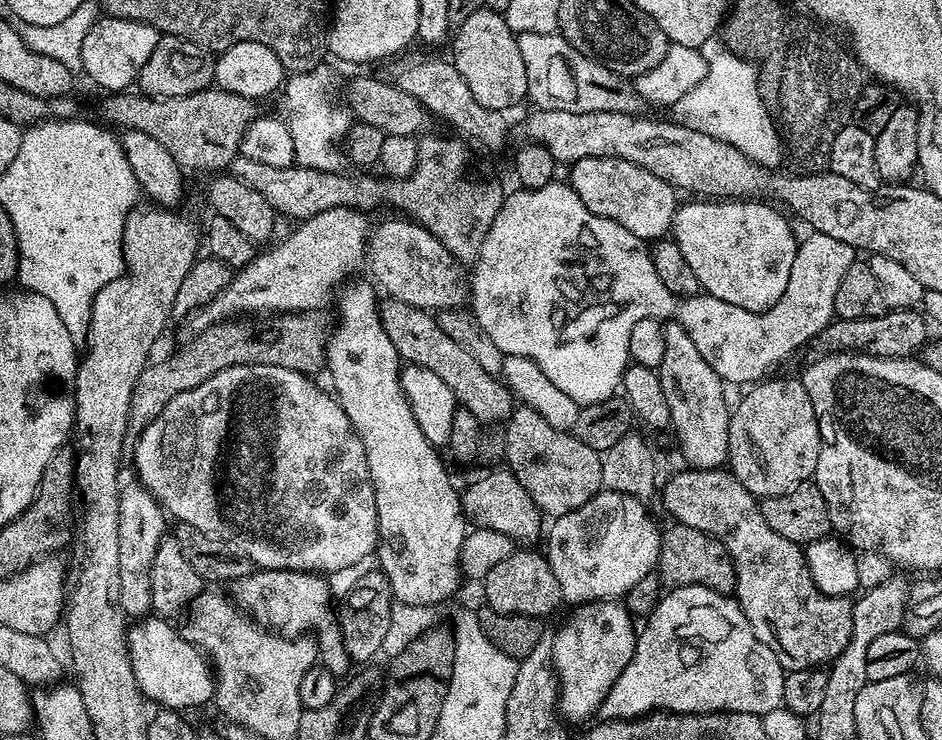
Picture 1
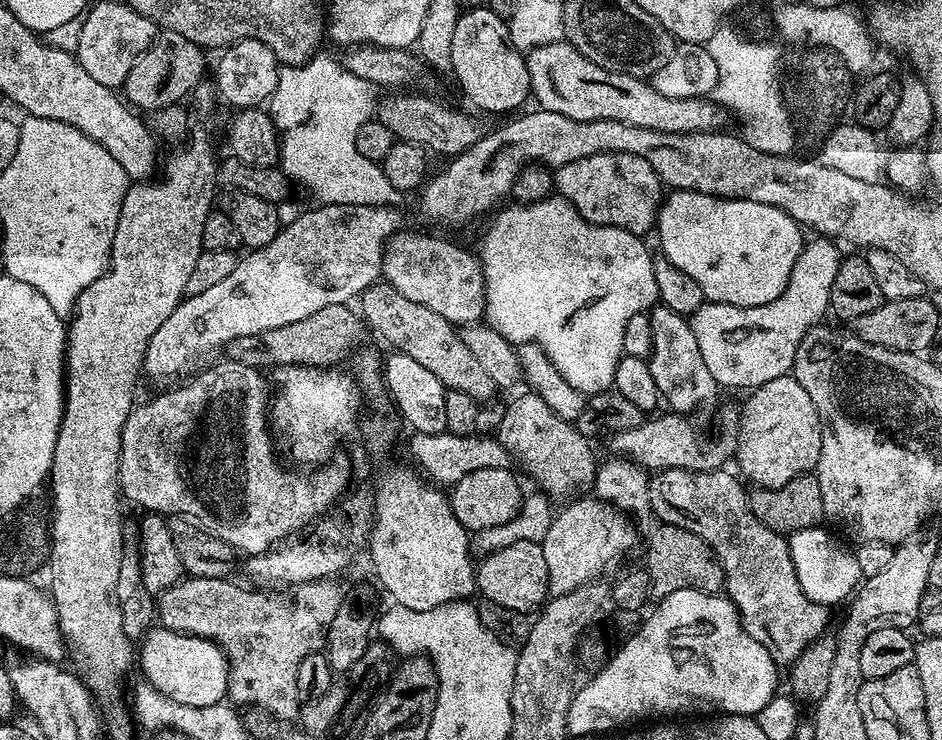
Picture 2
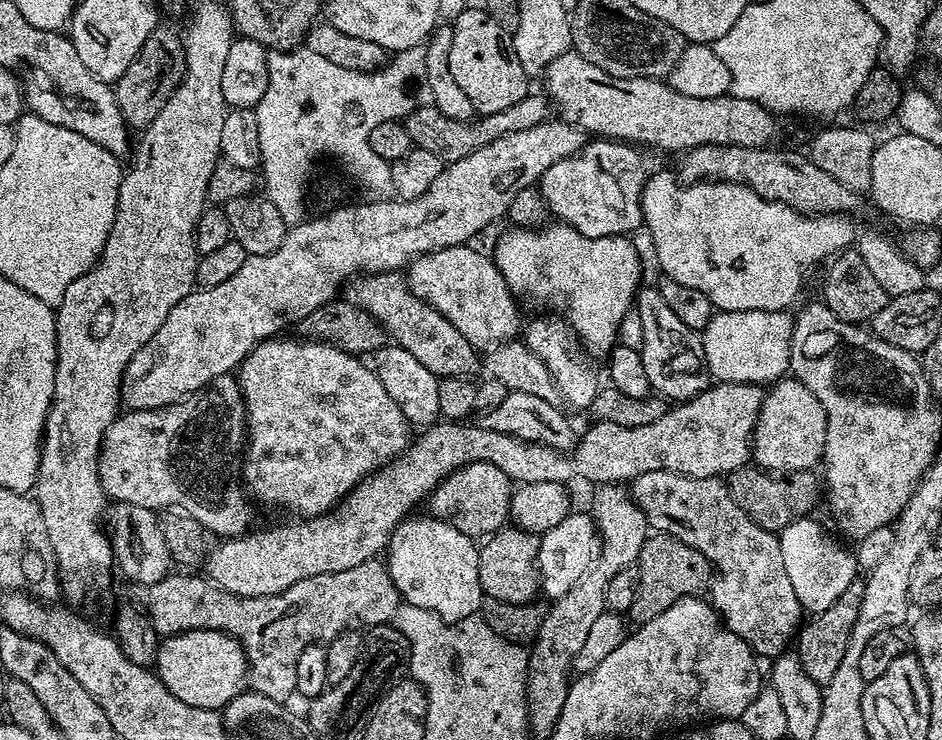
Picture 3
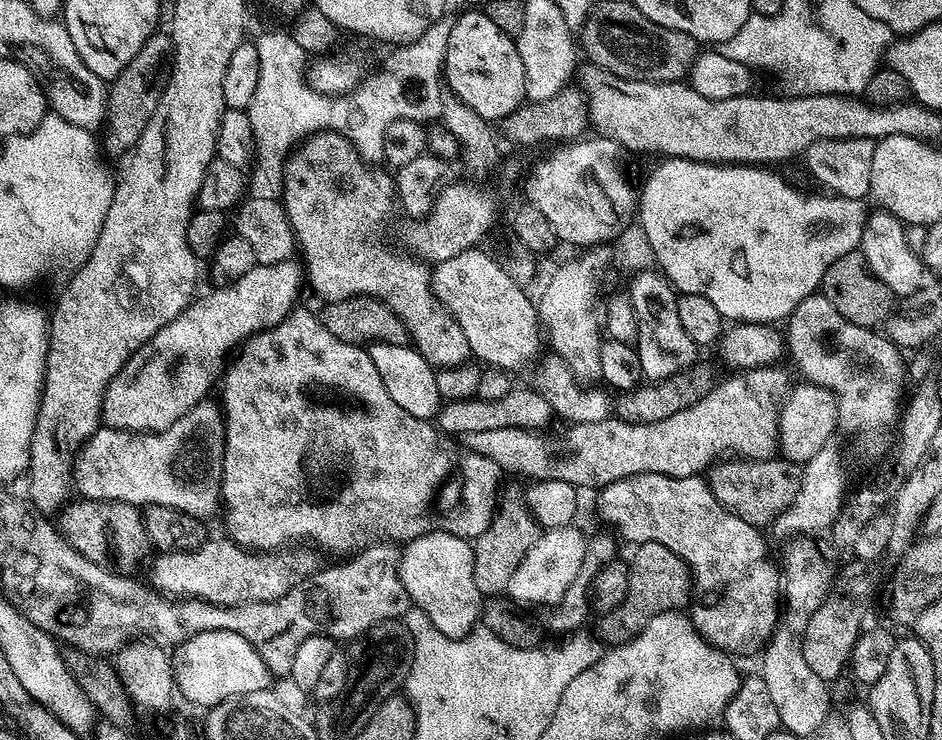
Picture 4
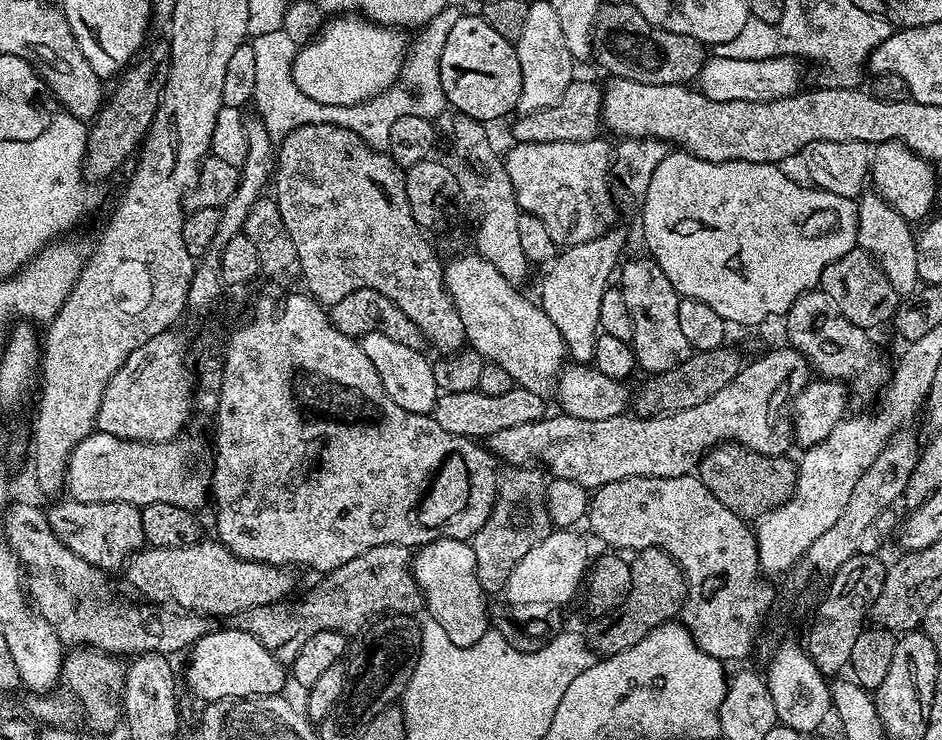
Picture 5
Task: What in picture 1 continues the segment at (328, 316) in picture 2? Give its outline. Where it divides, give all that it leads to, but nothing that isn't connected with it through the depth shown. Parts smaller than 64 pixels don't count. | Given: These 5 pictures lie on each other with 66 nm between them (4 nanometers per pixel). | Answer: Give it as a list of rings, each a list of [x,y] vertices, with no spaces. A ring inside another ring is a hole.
[[[285,313],[275,317],[276,319],[266,330],[259,332],[258,336],[252,338],[244,330],[243,326],[236,321],[236,318],[225,318],[215,324],[210,324],[199,329],[193,340],[188,340],[173,356],[168,356],[165,360],[149,363],[148,367],[142,370],[142,374],[136,380],[136,385],[132,391],[132,401],[129,404],[128,418],[131,427],[136,430],[142,430],[147,424],[165,411],[167,404],[171,405],[176,397],[183,392],[191,392],[193,388],[198,387],[202,382],[206,382],[214,374],[226,370],[230,366],[242,365],[272,365],[283,366],[286,369],[292,369],[295,372],[305,374],[314,374],[315,371],[323,365],[323,349],[326,344],[324,328],[316,320],[305,316],[303,313]]]

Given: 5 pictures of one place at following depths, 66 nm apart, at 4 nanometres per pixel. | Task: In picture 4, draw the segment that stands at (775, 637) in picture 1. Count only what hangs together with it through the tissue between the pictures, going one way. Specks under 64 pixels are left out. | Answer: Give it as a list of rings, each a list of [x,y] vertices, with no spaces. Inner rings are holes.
[[[634,474],[630,478],[622,478],[618,482],[610,482],[606,487],[599,489],[600,512],[608,520],[616,520],[620,526],[620,532],[626,539],[632,540],[633,545],[645,544],[646,542],[662,542],[670,550],[687,562],[692,570],[694,579],[694,596],[700,604],[693,603],[690,608],[690,615],[697,630],[702,633],[705,640],[709,640],[716,648],[721,648],[729,654],[736,652],[759,653],[772,637],[772,632],[780,620],[782,613],[782,572],[772,560],[768,560],[768,544],[763,540],[761,529],[755,528],[750,522],[738,518],[730,509],[722,504],[708,488],[707,479],[700,476],[667,476],[666,474]]]

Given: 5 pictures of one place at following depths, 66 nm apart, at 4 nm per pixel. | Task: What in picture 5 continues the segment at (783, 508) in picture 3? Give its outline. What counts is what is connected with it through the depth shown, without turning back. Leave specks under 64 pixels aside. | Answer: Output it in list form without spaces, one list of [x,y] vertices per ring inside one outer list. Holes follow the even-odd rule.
[[[725,442],[711,448],[700,460],[698,478],[734,514],[752,522],[784,504],[792,497],[796,489],[798,464],[795,459],[787,460],[775,454],[758,454],[754,450],[744,448],[741,444]]]

